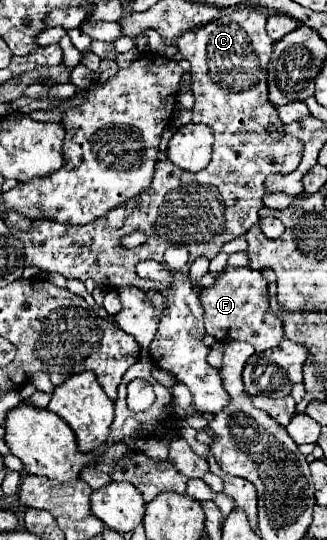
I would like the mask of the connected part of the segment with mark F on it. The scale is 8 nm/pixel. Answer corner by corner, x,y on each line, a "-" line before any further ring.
225,266
221,276
215,278
215,284
199,292
201,306
205,310
205,330
219,342
243,340
253,344
255,352
273,350
283,340
283,320
275,316
269,308
267,282
261,272
251,268
233,268

